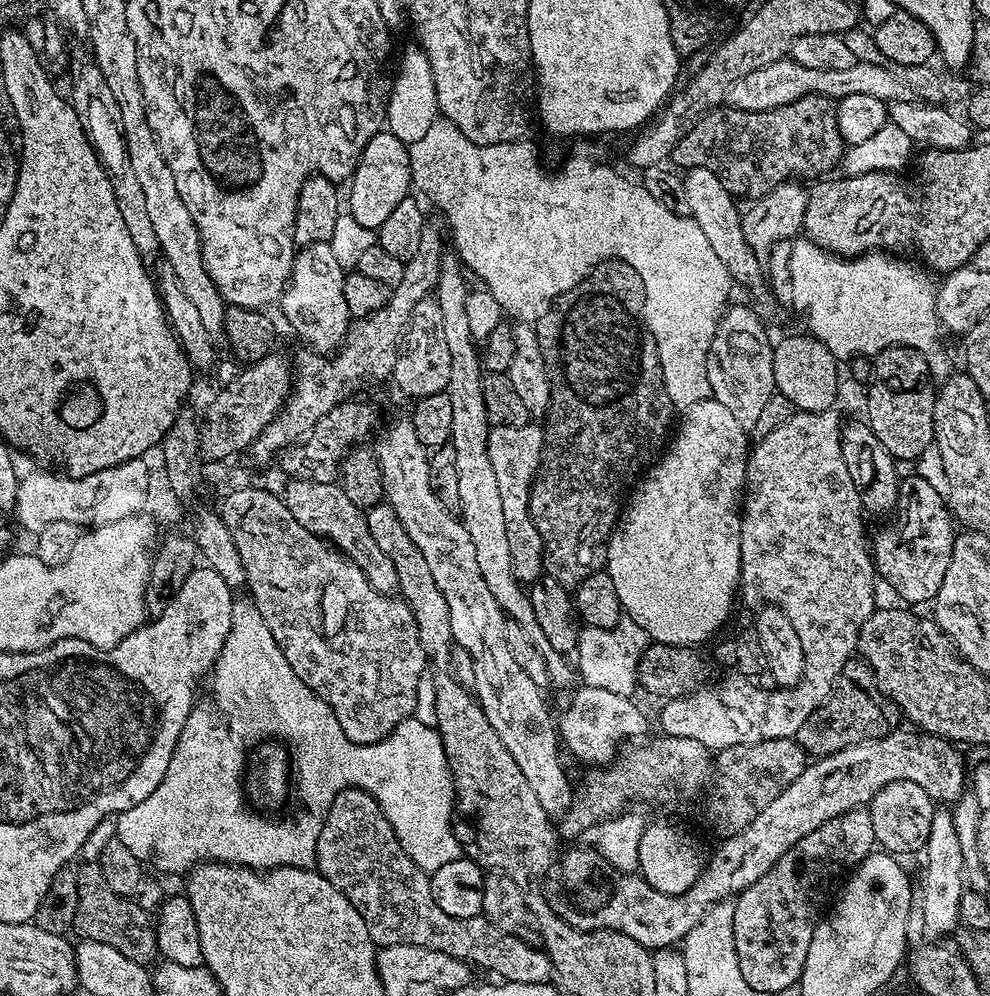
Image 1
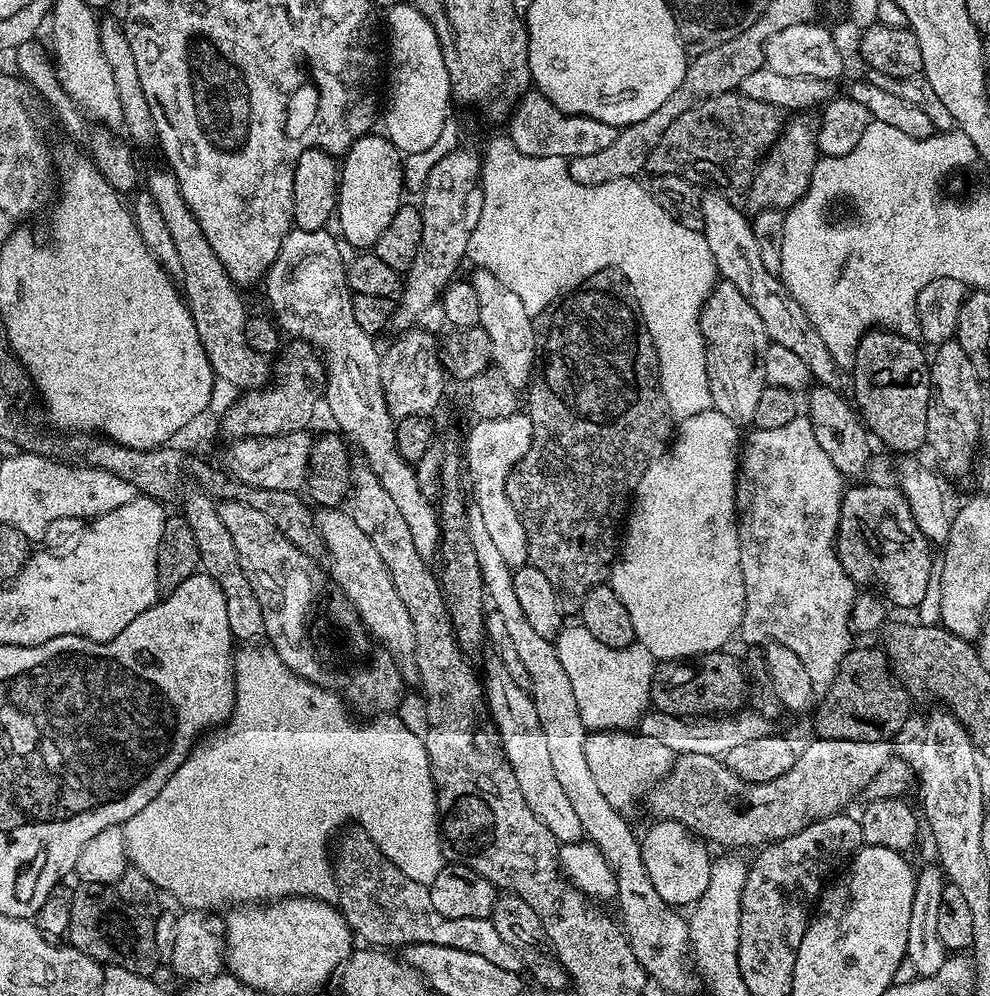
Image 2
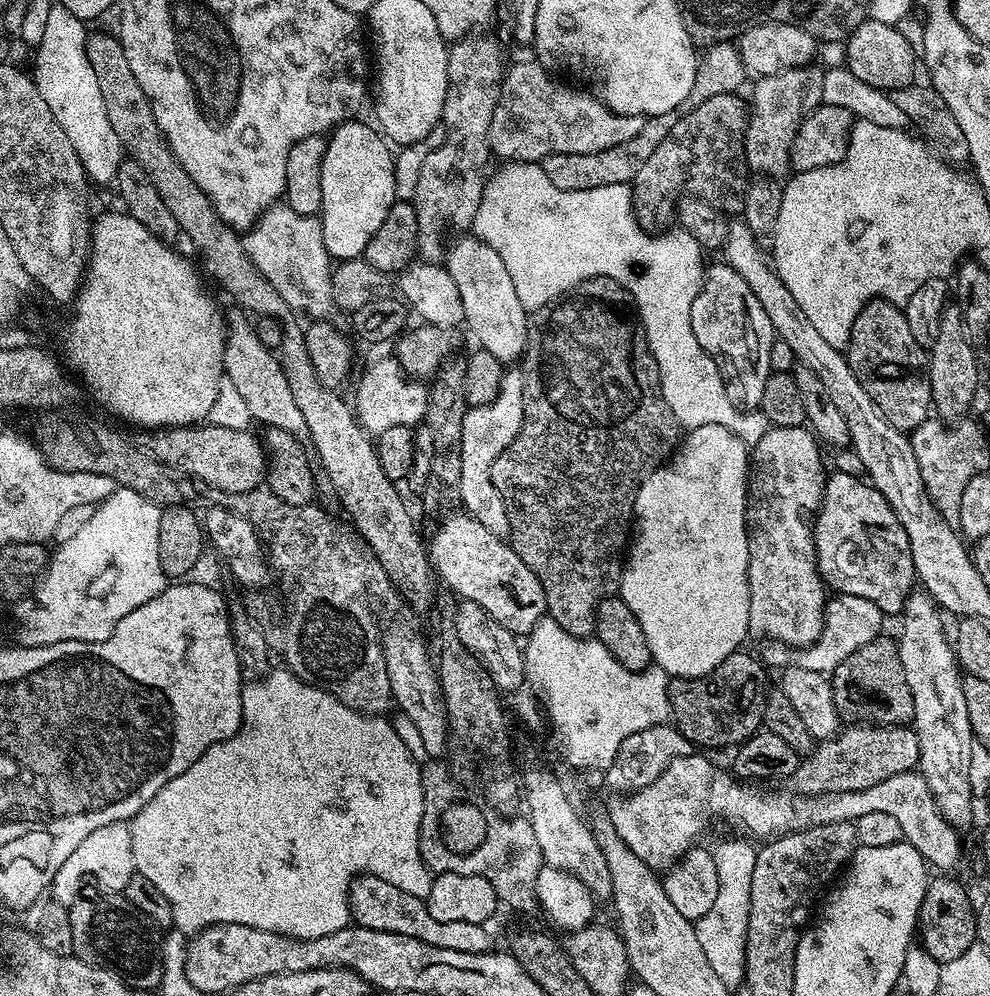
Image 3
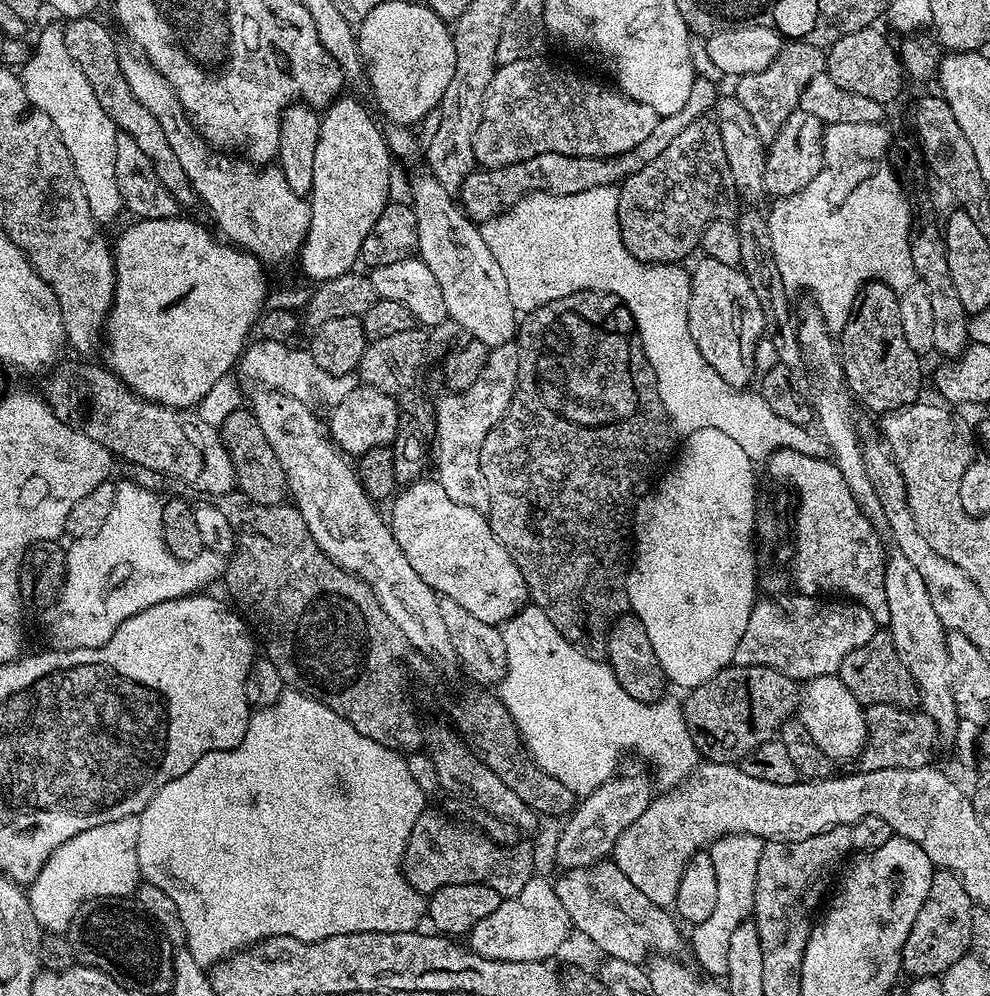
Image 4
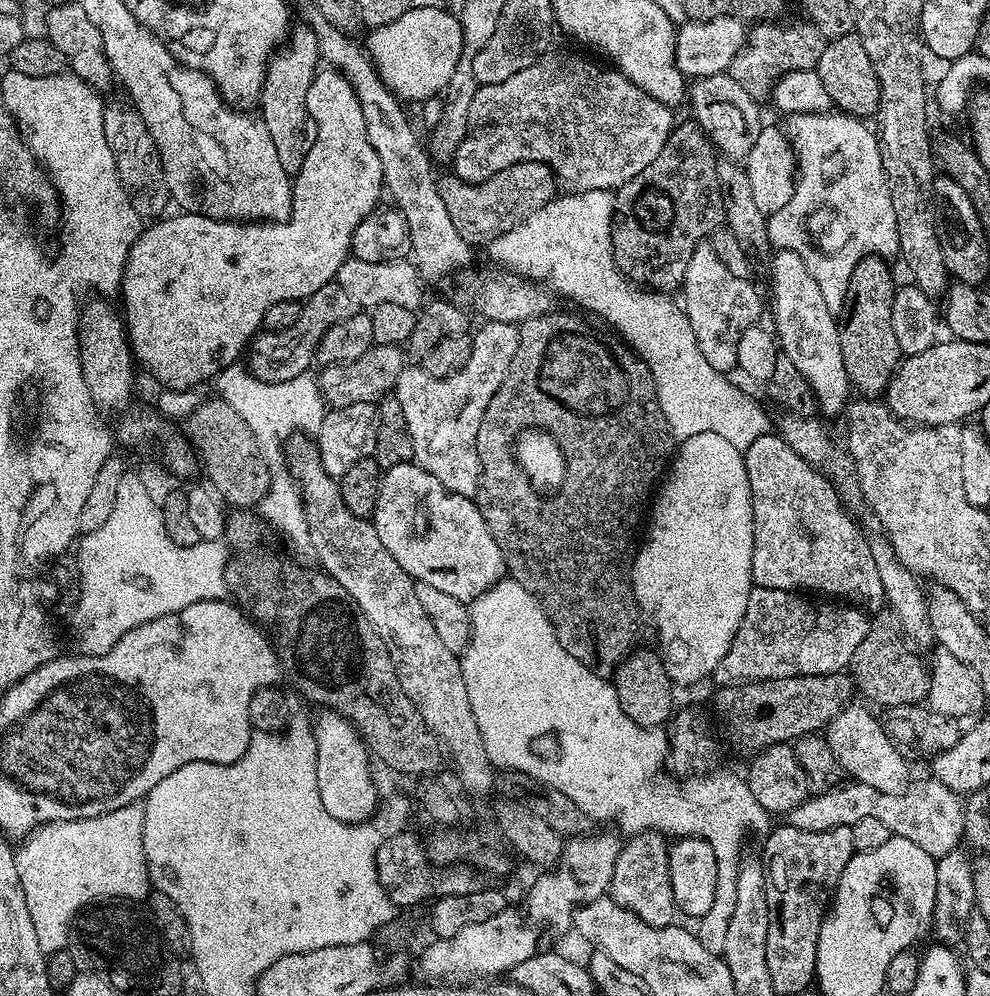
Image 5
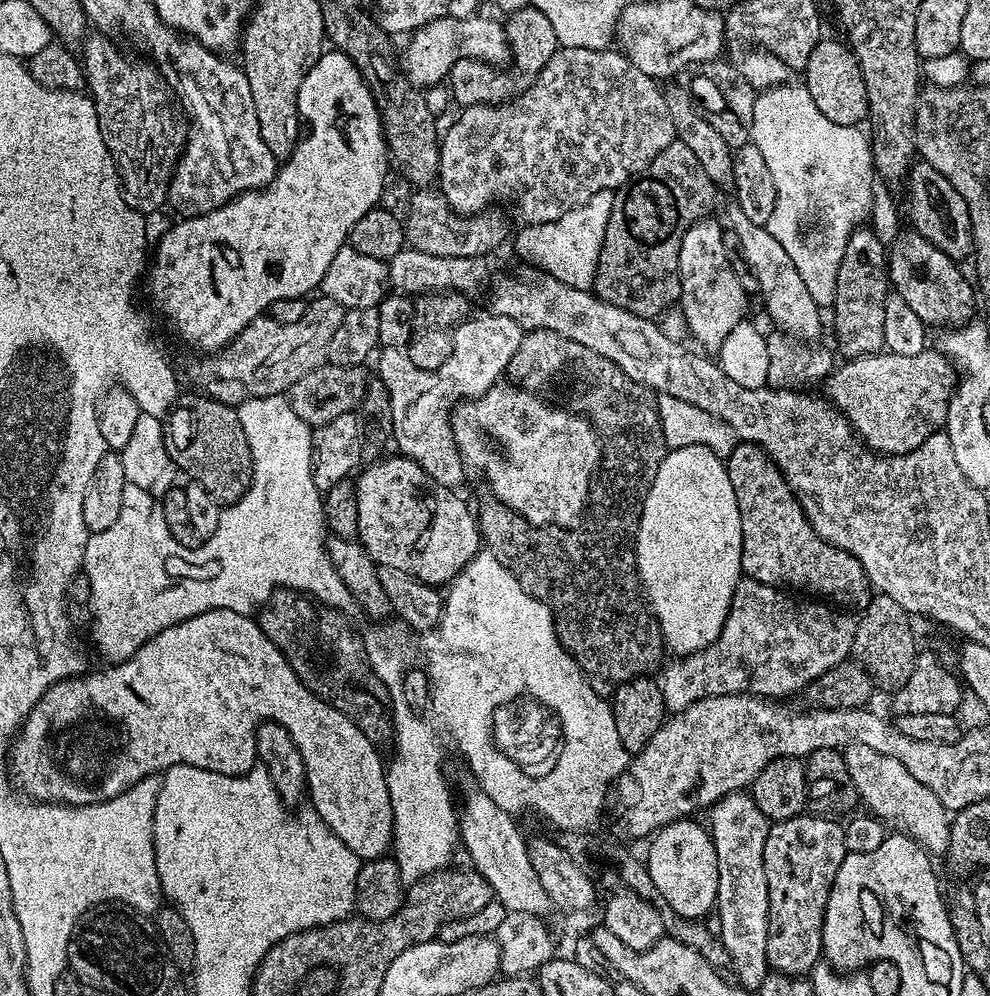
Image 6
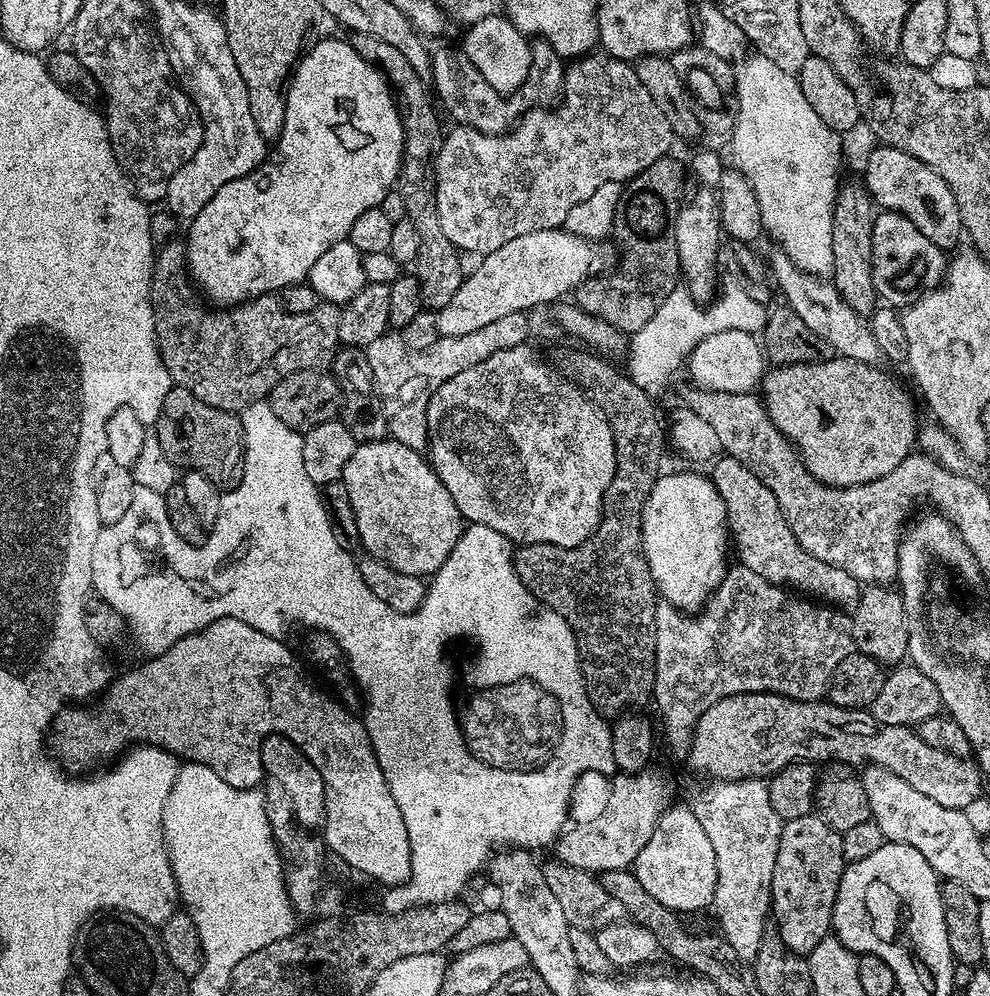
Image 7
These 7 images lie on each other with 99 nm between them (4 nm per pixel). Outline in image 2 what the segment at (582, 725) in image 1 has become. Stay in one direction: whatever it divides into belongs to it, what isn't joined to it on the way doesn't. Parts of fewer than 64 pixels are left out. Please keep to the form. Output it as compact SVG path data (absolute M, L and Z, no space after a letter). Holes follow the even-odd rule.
M596 730L585 739L584 746L594 783L598 790L602 790L606 802L618 810L625 810L640 795L643 797L653 784L663 780L672 771L672 765L678 759L670 746L662 746L662 742L632 730Z

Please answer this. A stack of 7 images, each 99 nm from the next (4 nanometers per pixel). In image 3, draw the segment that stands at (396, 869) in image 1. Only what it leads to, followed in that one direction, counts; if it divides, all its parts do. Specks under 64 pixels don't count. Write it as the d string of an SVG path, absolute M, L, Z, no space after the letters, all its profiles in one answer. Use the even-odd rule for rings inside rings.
M365 874L356 877L348 891L348 905L352 910L352 920L362 928L406 934L410 938L418 938L430 946L442 946L446 950L482 954L491 952L494 948L492 936L485 925L474 922L438 922L430 918L425 901L414 898L414 894L406 894L406 890L398 890L398 886L390 886L390 882L377 876Z

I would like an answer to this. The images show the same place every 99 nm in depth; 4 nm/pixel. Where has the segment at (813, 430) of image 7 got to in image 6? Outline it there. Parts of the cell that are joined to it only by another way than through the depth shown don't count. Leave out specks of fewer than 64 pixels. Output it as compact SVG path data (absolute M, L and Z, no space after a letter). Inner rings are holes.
M887 350L870 356L854 356L843 361L844 365L833 367L828 375L827 399L843 412L857 437L871 451L886 456L901 456L926 442L935 432L944 428L948 417L948 403L952 390L958 383L954 365L943 352L925 350L918 354L894 354Z

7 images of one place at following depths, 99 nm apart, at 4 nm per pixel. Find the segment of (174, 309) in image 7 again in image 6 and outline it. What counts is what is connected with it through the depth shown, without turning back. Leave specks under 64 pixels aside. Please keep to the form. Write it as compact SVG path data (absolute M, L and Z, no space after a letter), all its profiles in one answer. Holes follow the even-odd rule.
M323 294L317 295L316 298L316 301L313 299L309 303L306 314L302 314L298 322L280 325L267 314L254 318L254 322L245 326L224 348L219 349L215 354L204 354L201 360L194 361L188 368L189 378L200 387L197 389L203 395L233 406L239 406L245 400L287 393L292 384L298 382L304 374L309 374L310 370L329 363L330 340L343 322L346 310L341 304Z

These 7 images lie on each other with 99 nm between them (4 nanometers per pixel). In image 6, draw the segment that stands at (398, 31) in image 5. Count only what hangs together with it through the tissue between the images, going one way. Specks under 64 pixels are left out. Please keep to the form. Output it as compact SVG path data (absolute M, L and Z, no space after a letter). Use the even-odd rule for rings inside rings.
M477 14L466 18L438 18L429 24L423 24L407 37L408 45L399 57L398 64L402 69L403 75L407 76L409 82L419 86L421 89L428 90L431 84L447 81L448 71L462 58L471 60L482 60L485 65L509 63L512 48L508 44L508 35L504 33L504 24L501 21L491 20L488 16Z

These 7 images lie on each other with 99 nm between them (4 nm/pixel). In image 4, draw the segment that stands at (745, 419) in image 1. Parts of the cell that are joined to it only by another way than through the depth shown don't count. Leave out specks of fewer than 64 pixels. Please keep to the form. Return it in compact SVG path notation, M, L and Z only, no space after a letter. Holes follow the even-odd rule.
M704 256L690 272L692 285L690 286L690 302L688 303L688 321L690 322L690 338L702 350L702 358L722 374L722 382L726 382L731 388L744 390L749 387L752 380L752 372L757 371L755 364L755 348L757 342L764 333L764 319L762 318L762 306L758 306L758 297L750 287L746 274L734 266L726 266L723 262L714 262L714 258Z

